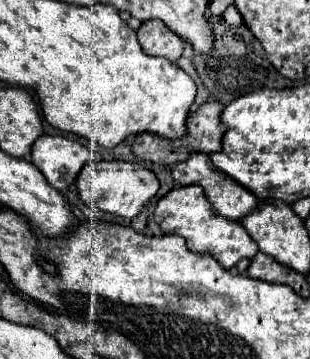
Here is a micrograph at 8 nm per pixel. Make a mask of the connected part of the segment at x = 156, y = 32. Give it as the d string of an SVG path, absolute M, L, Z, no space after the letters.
M160 20L142 22L136 34L138 34L138 42L142 44L142 50L148 56L164 56L172 62L178 62L178 58L186 48L186 40L172 34L172 30Z

